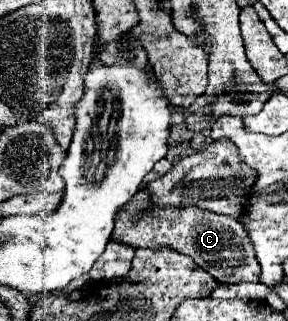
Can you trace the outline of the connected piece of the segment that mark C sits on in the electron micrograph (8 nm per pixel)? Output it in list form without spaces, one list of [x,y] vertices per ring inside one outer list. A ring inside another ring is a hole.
[[[143,186],[135,198],[115,216],[113,240],[133,248],[161,250],[169,248],[193,258],[205,272],[215,276],[221,284],[259,282],[259,262],[255,248],[247,238],[247,230],[237,218],[215,214],[197,206],[159,206],[151,202],[149,190]]]

